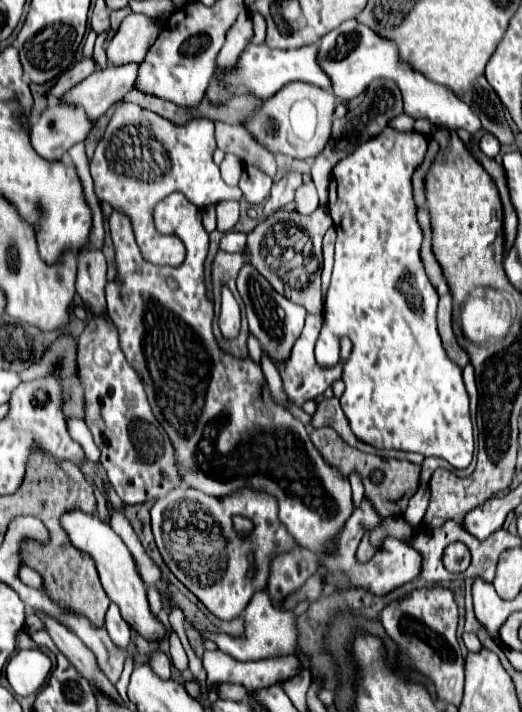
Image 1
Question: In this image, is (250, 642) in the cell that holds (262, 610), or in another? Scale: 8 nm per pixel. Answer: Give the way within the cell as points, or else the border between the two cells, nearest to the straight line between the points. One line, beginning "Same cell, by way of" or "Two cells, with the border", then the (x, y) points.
Same cell, by way of (260, 625)

